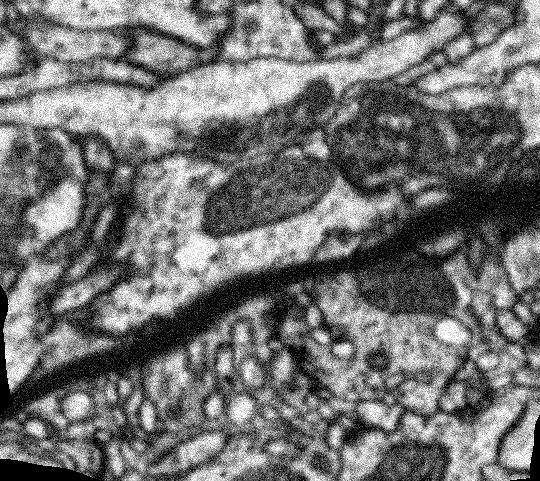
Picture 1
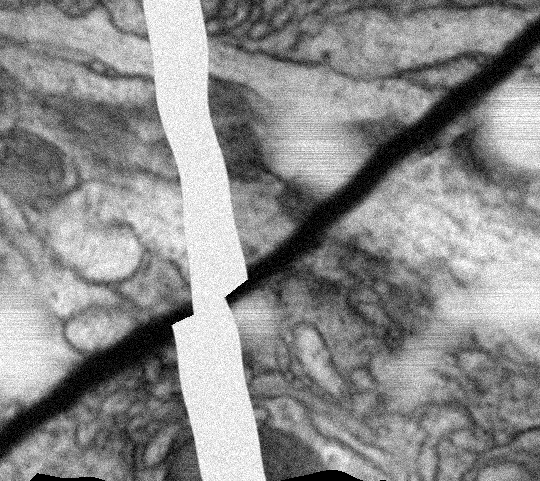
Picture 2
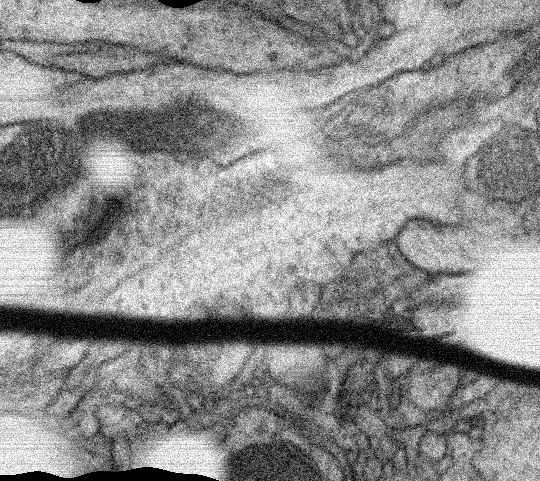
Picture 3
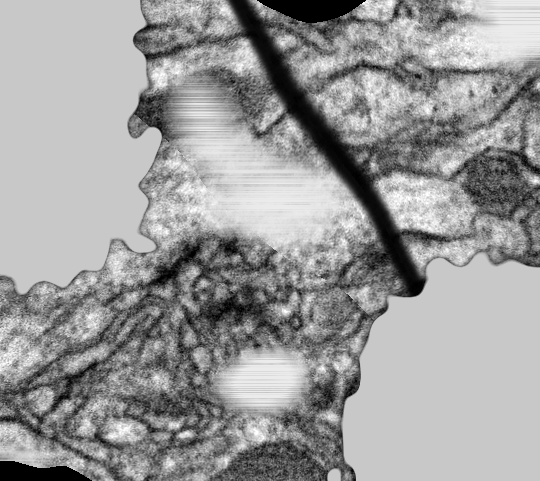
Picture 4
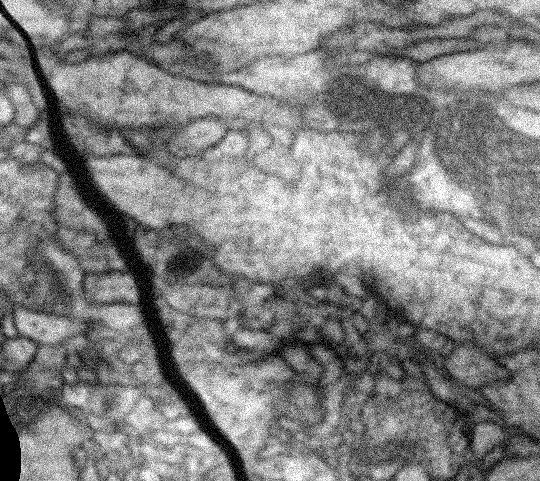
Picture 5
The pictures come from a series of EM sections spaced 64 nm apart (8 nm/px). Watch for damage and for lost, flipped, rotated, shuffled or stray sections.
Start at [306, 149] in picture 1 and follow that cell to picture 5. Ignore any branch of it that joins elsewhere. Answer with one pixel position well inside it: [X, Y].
[197, 137]

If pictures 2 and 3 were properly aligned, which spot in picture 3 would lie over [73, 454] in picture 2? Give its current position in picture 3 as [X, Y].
[408, 471]

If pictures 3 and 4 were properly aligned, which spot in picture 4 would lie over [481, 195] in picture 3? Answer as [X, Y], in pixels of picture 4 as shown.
[469, 208]

